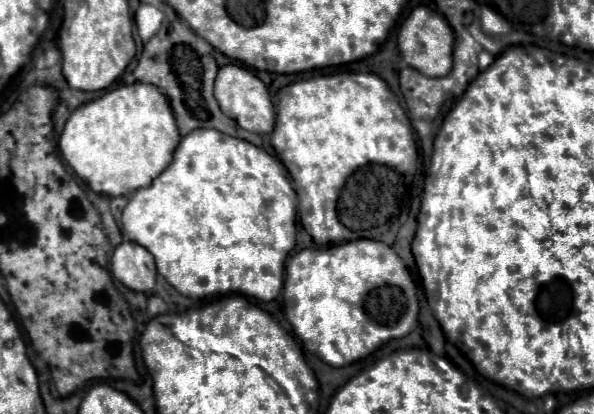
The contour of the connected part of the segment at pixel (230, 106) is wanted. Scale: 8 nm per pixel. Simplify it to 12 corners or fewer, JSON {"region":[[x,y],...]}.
{"region":[[224,65],[216,99],[252,133],[272,133],[274,105],[248,69]]}

